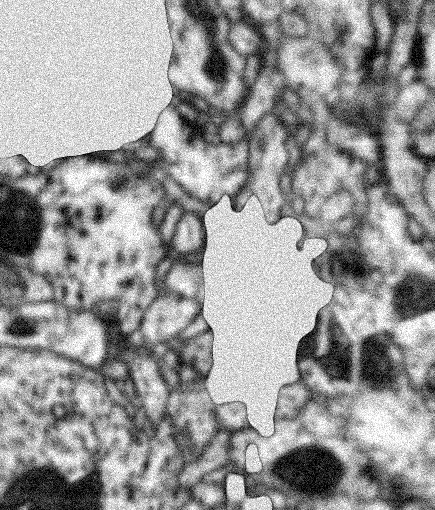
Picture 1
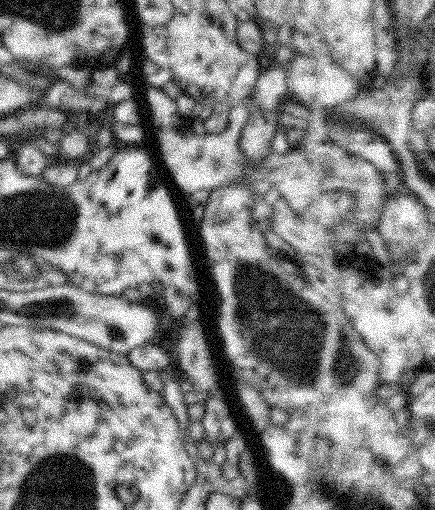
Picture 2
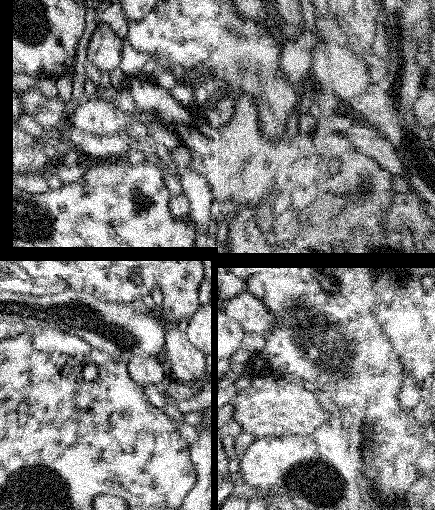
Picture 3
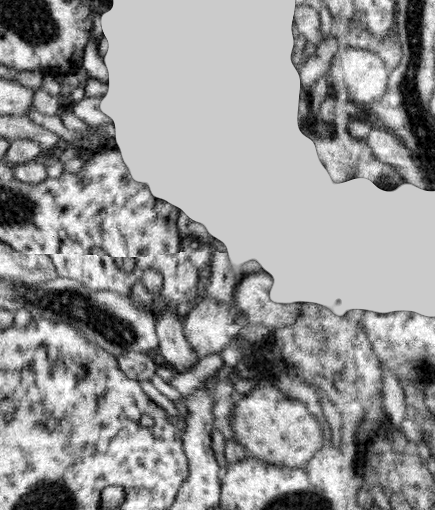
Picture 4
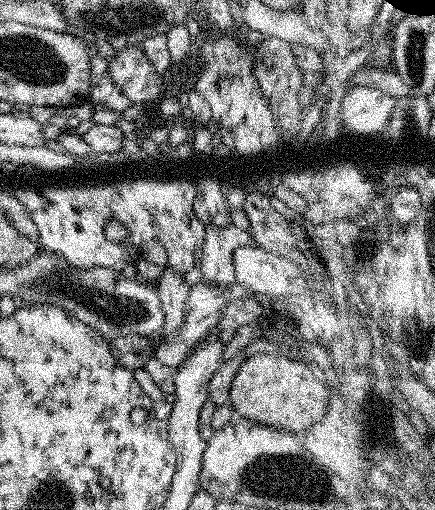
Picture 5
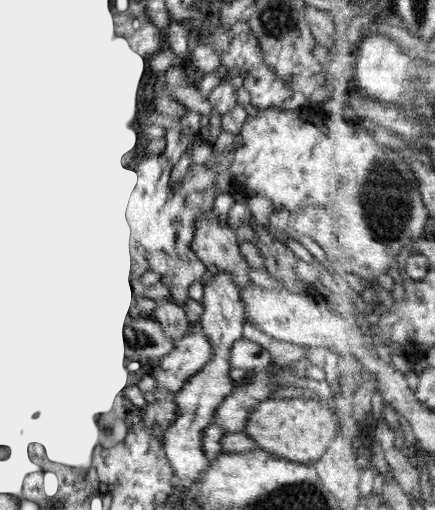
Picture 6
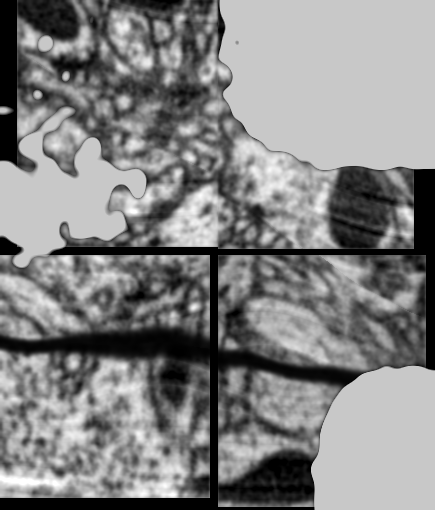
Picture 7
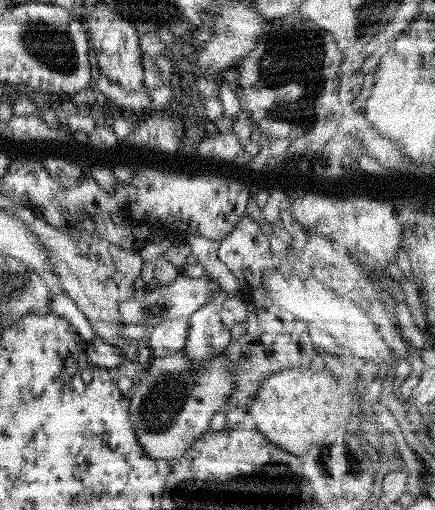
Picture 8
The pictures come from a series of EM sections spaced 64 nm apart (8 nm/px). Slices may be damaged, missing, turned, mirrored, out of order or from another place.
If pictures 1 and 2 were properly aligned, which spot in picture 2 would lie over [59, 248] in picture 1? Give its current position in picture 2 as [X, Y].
[90, 239]

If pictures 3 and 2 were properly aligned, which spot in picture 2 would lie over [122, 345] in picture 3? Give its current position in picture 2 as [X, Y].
[115, 337]

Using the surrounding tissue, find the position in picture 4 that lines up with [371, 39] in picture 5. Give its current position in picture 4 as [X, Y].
[372, 2]

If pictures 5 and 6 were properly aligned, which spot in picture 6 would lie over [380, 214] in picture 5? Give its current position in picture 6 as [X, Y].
[391, 271]

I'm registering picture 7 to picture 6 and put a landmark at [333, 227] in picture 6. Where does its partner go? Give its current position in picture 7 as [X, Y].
[301, 226]

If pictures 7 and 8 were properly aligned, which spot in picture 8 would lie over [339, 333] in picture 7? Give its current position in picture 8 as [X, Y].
[339, 289]

